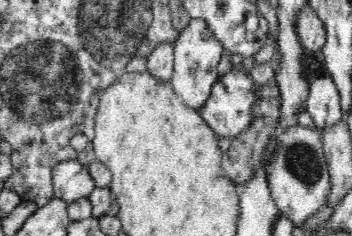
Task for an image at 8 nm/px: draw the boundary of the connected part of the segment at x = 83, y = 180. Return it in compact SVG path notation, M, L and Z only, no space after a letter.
M76 159L61 161L52 172L54 197L67 203L88 198L94 190L94 179L87 166Z

